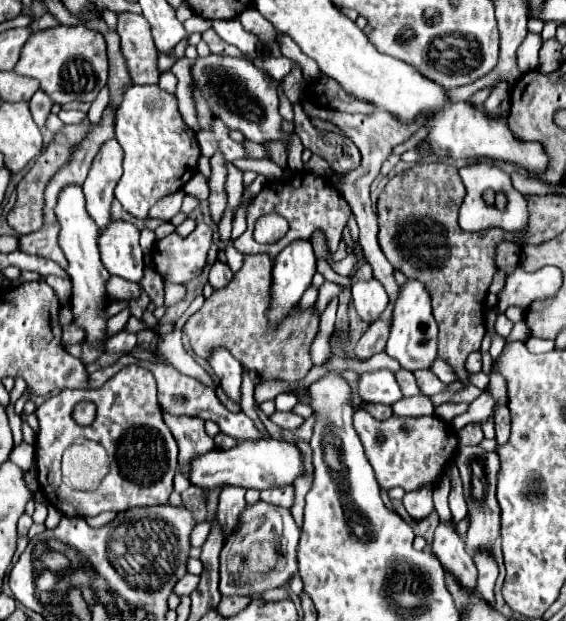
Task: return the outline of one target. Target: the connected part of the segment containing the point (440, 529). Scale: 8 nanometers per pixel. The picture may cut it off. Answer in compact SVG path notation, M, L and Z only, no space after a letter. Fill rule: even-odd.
M439 524L435 530L435 540L431 544L433 554L439 558L443 568L459 578L459 584L467 592L475 592L477 568L473 556L465 550L465 540L455 532L453 524Z

